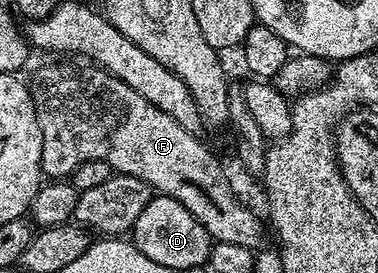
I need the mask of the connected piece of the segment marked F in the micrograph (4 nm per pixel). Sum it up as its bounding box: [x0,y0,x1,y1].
[30,59,264,251]

